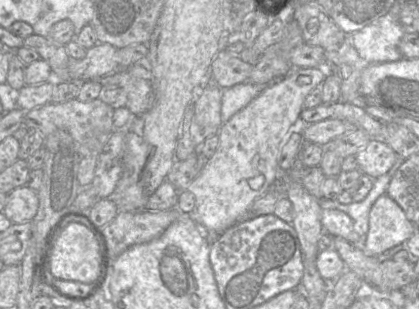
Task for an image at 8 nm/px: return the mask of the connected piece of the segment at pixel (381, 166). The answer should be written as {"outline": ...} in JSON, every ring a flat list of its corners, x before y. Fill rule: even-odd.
{"outline":[[371,139,356,155,358,170,375,180,387,174,397,159,396,152,382,140]]}

